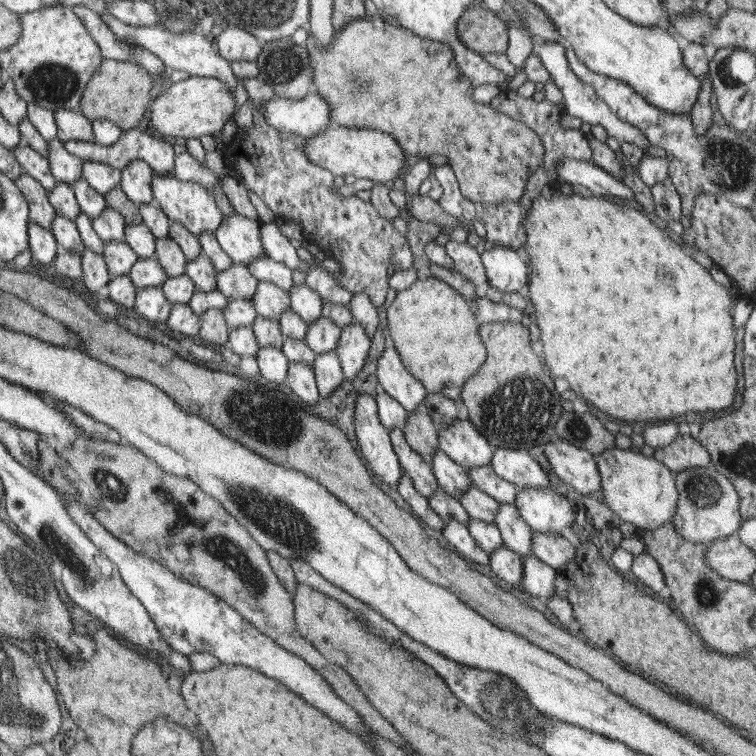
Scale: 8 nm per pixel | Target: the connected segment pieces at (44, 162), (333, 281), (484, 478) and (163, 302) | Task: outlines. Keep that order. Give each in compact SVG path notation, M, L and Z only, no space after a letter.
M25 143L16 145L13 148L13 153L21 166L22 172L35 178L47 193L56 188L57 180L49 169L47 157L38 154Z
M316 260L306 273L305 283L312 290L315 290L324 301L335 302L336 304L348 306L353 294L344 288L338 278L330 274L321 265L316 265Z
M491 466L474 467L467 470L471 482L482 492L488 494L499 503L515 504L516 493L519 491L515 484L500 478Z
M149 286L136 290L133 309L148 321L166 322L173 304L166 300L161 287Z

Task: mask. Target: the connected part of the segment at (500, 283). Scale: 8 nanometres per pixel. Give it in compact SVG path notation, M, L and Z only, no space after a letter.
M495 246L481 253L490 284L504 292L520 292L528 281L528 266L512 247Z

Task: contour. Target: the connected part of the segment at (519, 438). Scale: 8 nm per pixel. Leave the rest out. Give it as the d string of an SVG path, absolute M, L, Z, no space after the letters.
M514 321L481 323L480 332L488 355L483 366L464 385L468 388L463 389L461 400L468 410L469 420L487 437L492 448L525 451L544 464L545 473L550 476L553 470L544 458L544 448L554 434L562 406L560 394L540 364L540 352L530 345L528 324Z

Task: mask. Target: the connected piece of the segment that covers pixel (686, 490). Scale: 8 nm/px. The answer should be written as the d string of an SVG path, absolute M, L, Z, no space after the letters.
M716 467L687 468L676 473L675 483L679 503L671 523L680 536L694 543L710 544L737 533L744 522L739 511L739 496L732 481L721 472L716 472Z

